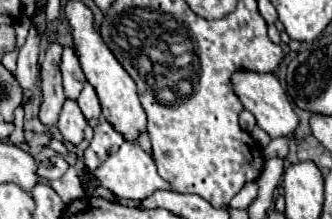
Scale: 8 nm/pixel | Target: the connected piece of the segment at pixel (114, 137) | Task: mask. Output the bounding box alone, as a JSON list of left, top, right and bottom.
[85,120,123,170]

